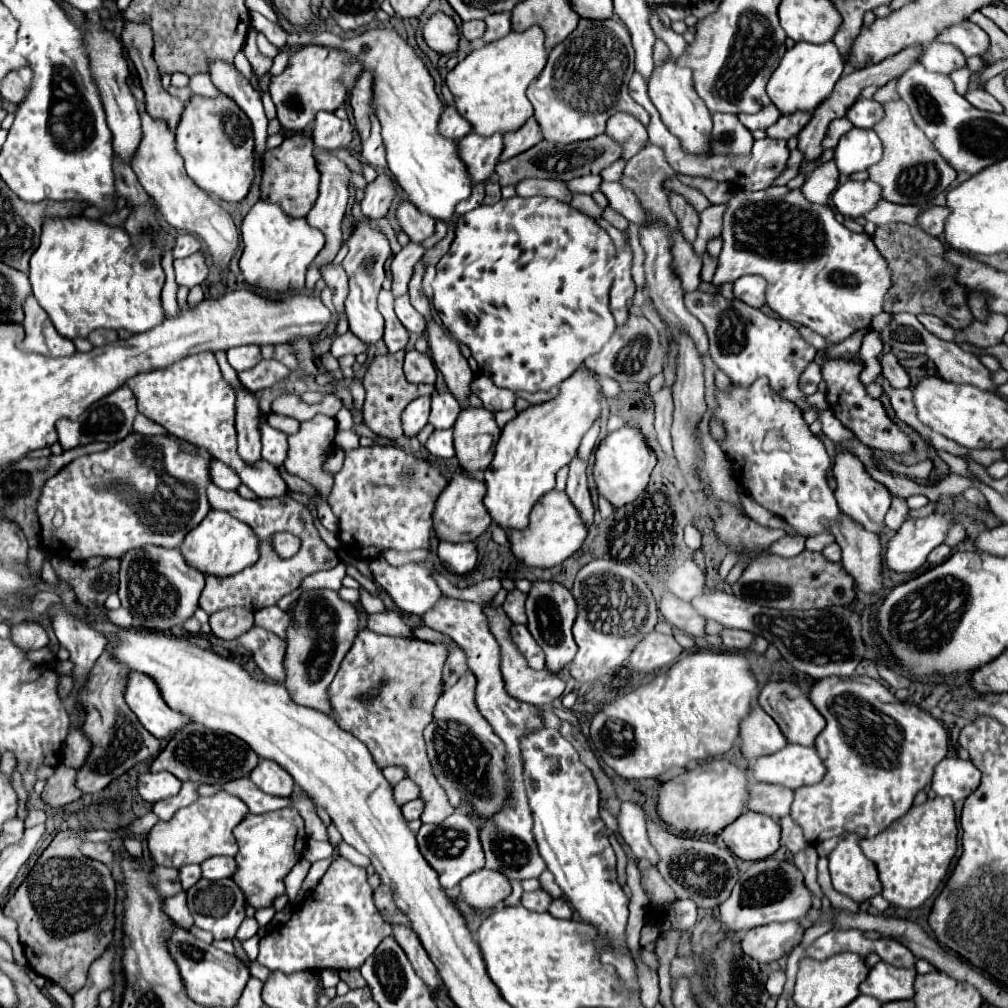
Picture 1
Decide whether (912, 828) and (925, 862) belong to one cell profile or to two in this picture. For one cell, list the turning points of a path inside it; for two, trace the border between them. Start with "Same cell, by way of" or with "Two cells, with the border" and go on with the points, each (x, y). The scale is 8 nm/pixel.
Same cell, by way of (913, 853)

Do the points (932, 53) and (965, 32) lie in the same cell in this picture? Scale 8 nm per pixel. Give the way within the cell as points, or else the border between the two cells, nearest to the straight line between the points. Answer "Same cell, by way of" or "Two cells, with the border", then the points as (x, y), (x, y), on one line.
Two cells, with the border (937, 39), (941, 42), (944, 42), (945, 44), (952, 44), (953, 46), (956, 46), (957, 50), (960, 50), (965, 55), (966, 59)

